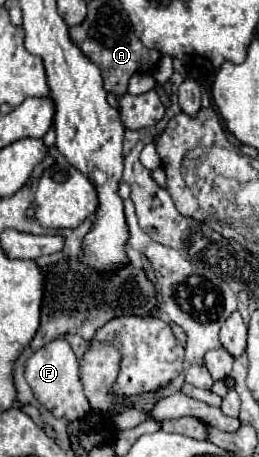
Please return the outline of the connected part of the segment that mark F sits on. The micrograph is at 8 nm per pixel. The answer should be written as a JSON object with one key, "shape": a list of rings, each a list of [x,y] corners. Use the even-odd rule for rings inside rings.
{"shape":[[[54,339],[46,343],[42,349],[38,349],[28,361],[24,369],[26,381],[30,389],[34,391],[34,397],[38,399],[40,405],[44,405],[54,417],[66,419],[66,421],[78,421],[84,419],[90,413],[88,401],[82,393],[82,383],[80,383],[80,371],[78,371],[78,359],[70,345],[62,339]]]}

